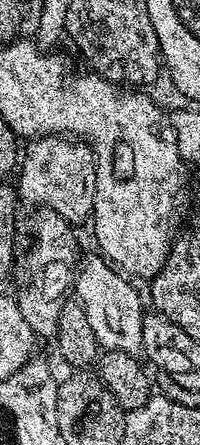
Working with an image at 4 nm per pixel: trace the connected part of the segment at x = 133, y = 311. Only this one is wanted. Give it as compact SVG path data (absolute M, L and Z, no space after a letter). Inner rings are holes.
M91 254L78 265L73 287L74 299L84 308L100 349L110 352L139 354L143 350L143 318L145 300L139 297L132 281L120 274L102 255Z

